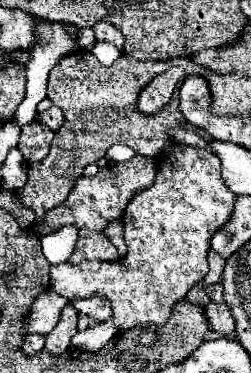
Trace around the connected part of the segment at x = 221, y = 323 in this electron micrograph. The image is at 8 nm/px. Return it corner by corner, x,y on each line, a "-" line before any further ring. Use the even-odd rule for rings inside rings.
208,301
204,305
204,315
208,319
208,329
220,333
226,339
234,339
234,319
226,303

